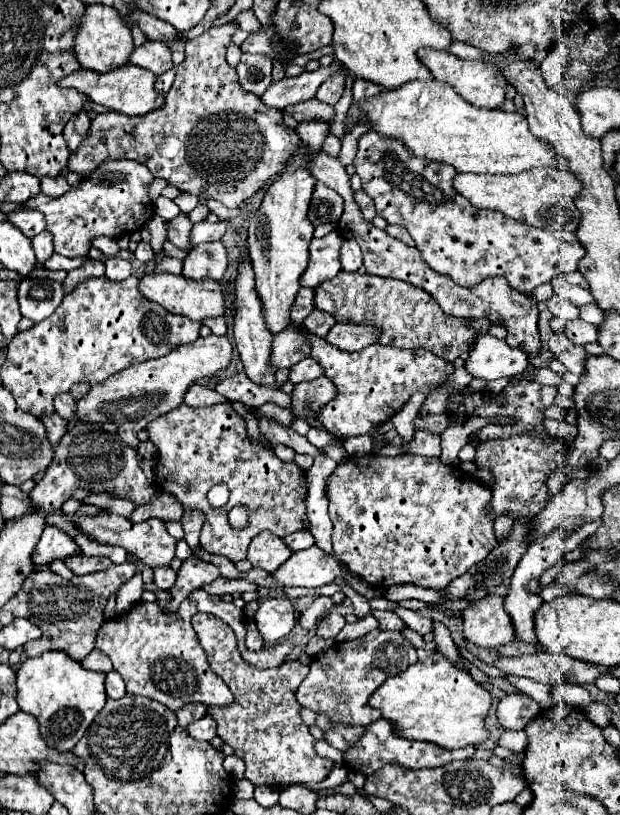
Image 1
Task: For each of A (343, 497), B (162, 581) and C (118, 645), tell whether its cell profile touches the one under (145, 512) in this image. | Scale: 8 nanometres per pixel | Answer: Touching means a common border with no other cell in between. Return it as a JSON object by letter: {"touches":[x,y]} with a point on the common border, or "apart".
{"A":"apart","B":"apart","C":"apart"}

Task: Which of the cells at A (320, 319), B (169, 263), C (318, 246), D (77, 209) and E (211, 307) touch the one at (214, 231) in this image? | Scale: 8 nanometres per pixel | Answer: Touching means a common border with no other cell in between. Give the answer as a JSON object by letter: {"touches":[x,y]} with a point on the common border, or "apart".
{"A":"apart","B":"apart","C":"apart","D":"apart","E":"apart"}

